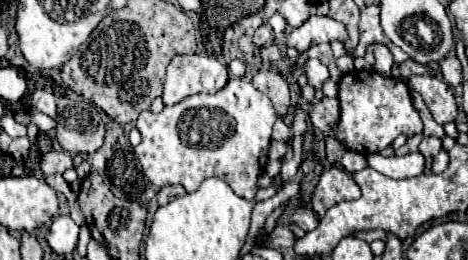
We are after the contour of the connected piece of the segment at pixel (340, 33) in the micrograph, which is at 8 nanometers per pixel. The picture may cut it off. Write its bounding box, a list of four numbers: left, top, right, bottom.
[287,17,347,53]

